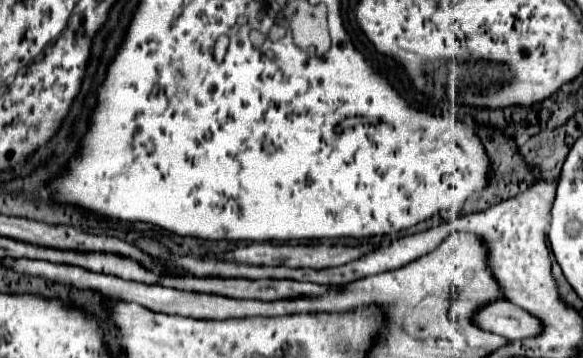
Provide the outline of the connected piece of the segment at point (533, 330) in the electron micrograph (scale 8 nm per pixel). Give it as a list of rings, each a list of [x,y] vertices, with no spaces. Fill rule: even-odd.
[[[499,301],[483,307],[479,315],[475,315],[475,323],[479,323],[479,327],[487,327],[487,331],[507,337],[509,341],[523,341],[543,333],[543,323],[511,301]]]

